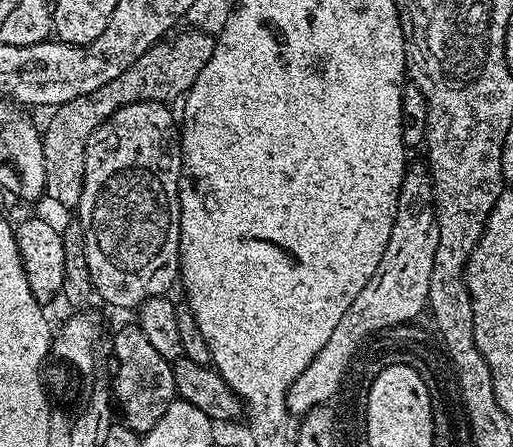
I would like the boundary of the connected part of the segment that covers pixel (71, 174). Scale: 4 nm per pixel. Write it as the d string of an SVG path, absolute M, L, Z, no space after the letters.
M190 27L186 33L174 32L157 41L123 75L111 79L111 83L103 83L99 91L79 95L79 99L71 99L63 103L43 125L41 142L43 143L43 159L45 160L45 188L61 189L61 205L69 211L76 210L79 199L83 195L83 175L85 174L85 156L87 155L87 139L106 121L119 107L127 107L131 103L159 101L173 103L173 100L184 98L189 88L199 79L199 71L207 65L214 54L216 38L210 34Z

